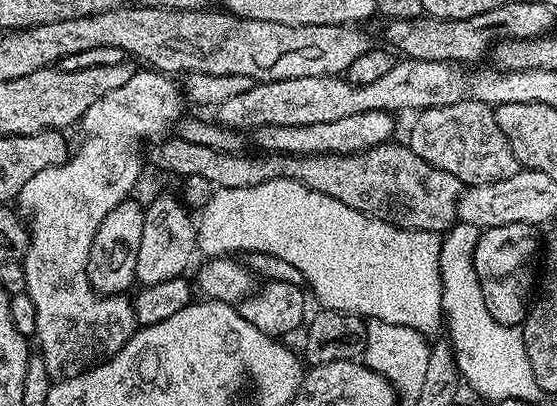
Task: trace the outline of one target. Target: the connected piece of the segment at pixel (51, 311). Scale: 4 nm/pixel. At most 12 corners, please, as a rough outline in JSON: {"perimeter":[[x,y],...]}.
{"perimeter":[[135,69],[84,112],[66,162],[20,188],[21,259],[51,380],[139,329],[90,283],[96,228],[183,117],[179,83]]}

